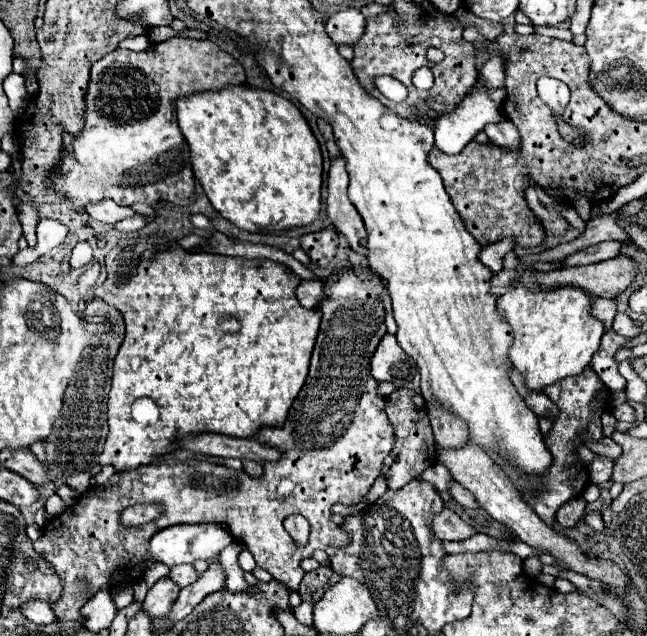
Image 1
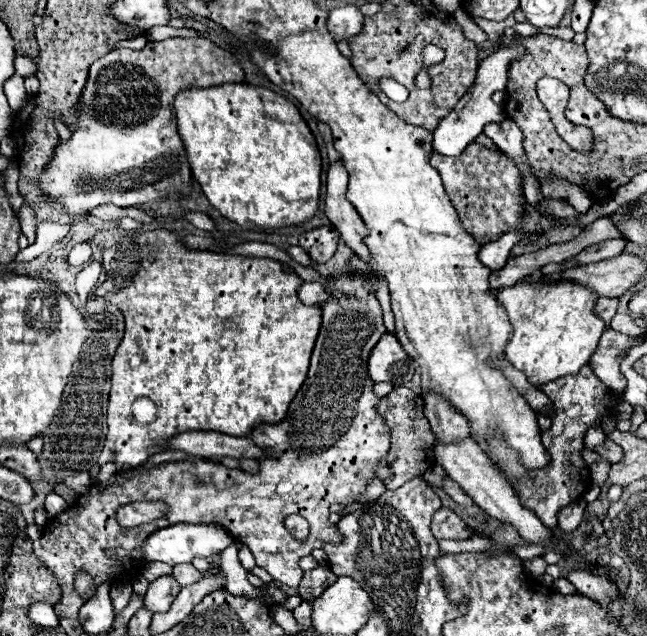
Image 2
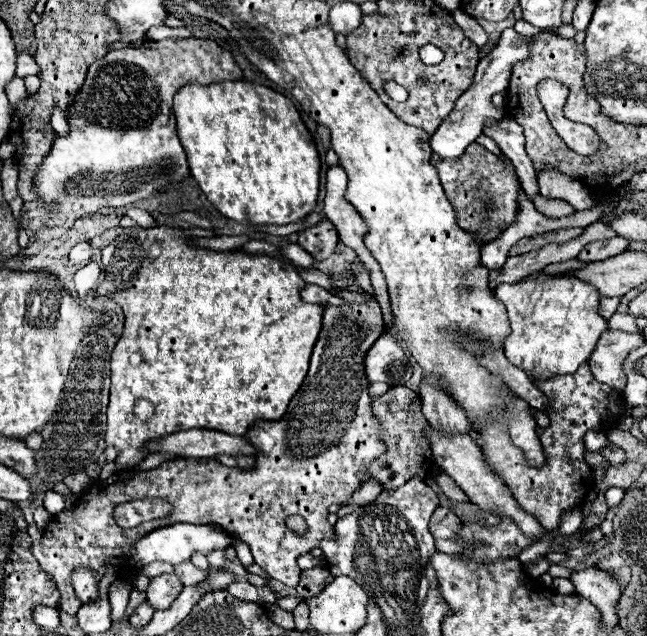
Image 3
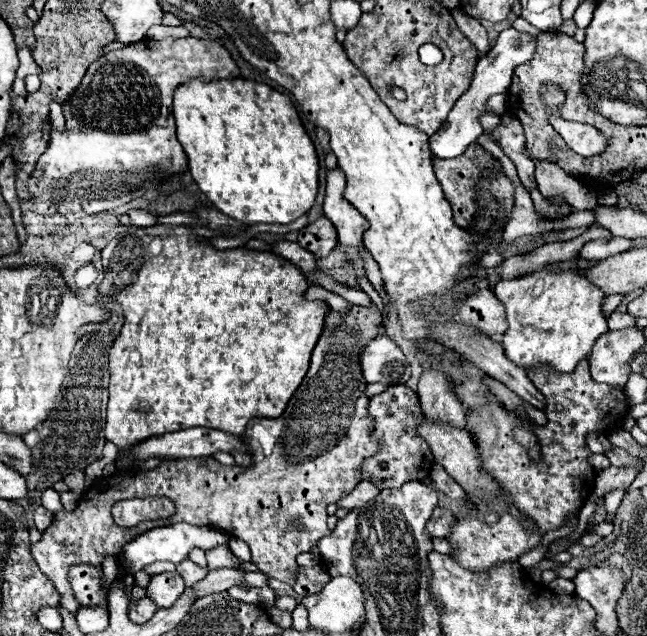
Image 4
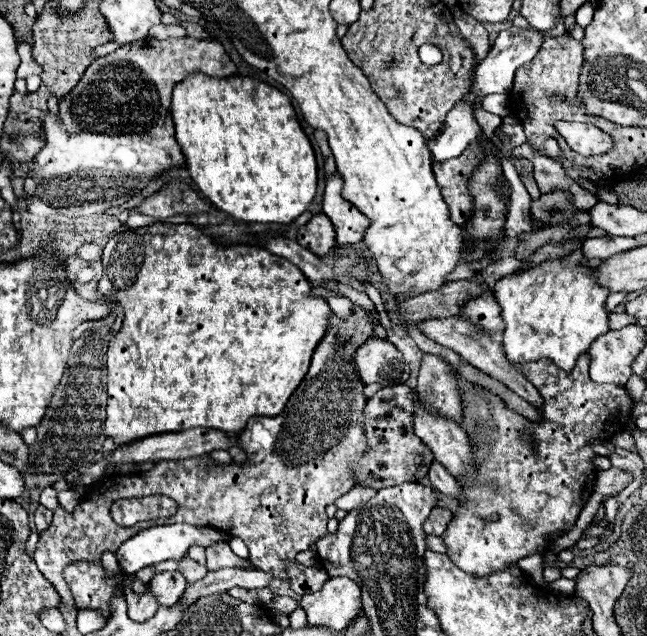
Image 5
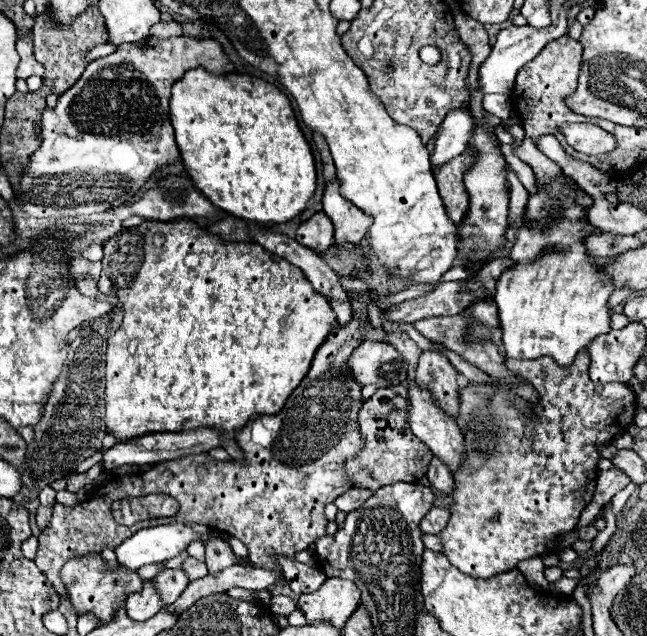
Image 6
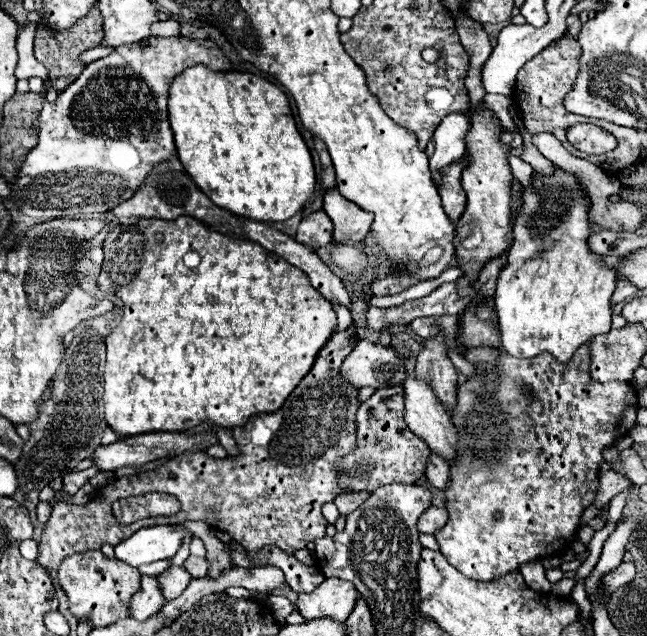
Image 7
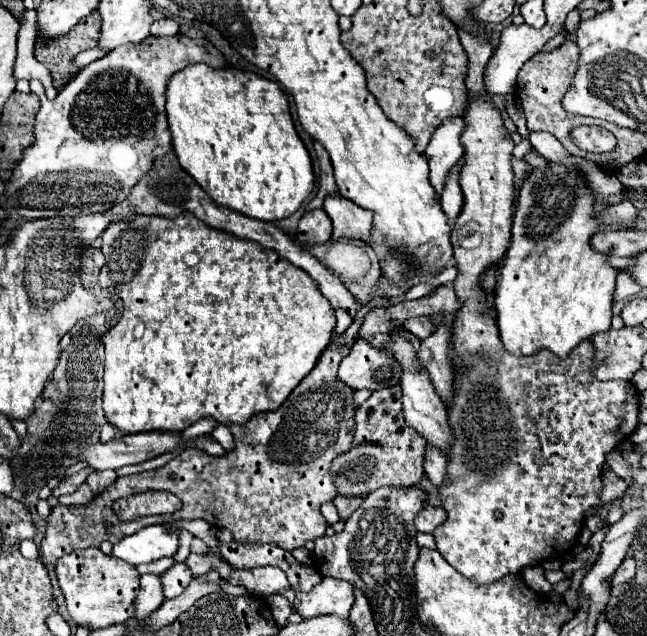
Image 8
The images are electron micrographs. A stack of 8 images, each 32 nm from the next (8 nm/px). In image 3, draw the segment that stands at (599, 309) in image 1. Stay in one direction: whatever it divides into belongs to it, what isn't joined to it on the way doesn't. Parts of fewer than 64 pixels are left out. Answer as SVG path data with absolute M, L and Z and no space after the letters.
M616 296L616 298L602 298L600 300L600 314L608 320L616 312L618 304L620 304L620 296Z

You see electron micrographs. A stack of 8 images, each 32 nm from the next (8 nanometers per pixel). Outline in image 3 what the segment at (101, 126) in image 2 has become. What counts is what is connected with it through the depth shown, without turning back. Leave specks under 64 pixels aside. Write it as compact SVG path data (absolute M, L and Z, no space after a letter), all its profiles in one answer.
M166 38L166 40L160 40L160 42L154 42L154 40L144 40L144 44L140 48L122 48L122 50L110 50L106 56L102 56L100 60L96 60L90 68L88 68L88 74L84 78L84 86L78 90L78 94L74 96L74 102L68 106L68 136L60 136L56 134L54 142L52 142L52 148L50 152L46 154L46 158L42 160L40 164L40 170L36 172L34 180L32 180L32 190L38 194L38 202L44 206L44 208L52 208L52 210L58 210L62 214L66 214L70 220L76 220L76 218L82 218L82 216L88 216L88 214L96 214L98 210L102 208L120 208L120 206L126 206L126 204L132 204L136 200L144 200L144 198L150 198L154 196L156 192L162 192L164 188L168 188L172 182L182 182L186 176L188 176L188 162L186 162L186 152L176 136L176 122L174 122L174 116L172 116L172 98L174 94L186 86L188 82L194 82L198 80L200 84L212 84L212 82L222 82L222 80L240 80L242 78L242 70L238 68L238 64L234 62L232 54L224 48L220 48L214 40L204 40L204 38Z

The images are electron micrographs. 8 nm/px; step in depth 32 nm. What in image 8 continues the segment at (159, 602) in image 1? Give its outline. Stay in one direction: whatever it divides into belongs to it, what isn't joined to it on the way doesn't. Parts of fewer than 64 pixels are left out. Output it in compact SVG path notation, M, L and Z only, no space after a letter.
M182 562L182 564L174 564L172 570L166 570L162 574L162 586L164 586L164 596L166 598L176 598L180 596L186 586L192 582L192 572L188 570L188 566Z

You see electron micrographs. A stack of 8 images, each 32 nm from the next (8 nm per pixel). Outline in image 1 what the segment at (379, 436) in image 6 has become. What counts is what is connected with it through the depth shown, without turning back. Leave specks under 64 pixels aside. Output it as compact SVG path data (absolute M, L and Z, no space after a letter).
M398 388L388 398L384 398L384 412L390 420L390 426L394 428L394 448L384 458L380 476L386 478L390 490L398 490L400 486L408 484L412 478L422 474L426 468L436 464L434 436L432 436L432 428L430 428L424 406L426 406L424 398L408 388Z

